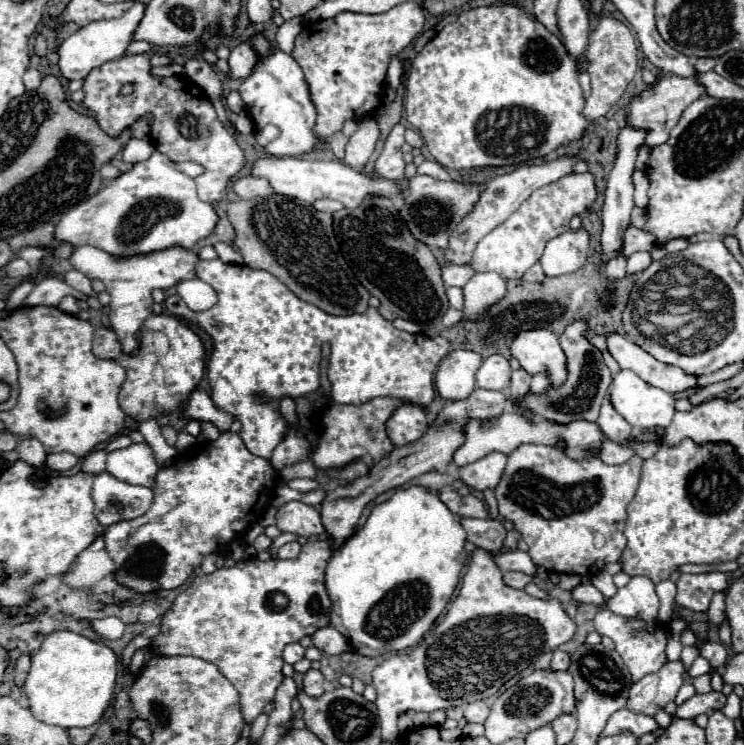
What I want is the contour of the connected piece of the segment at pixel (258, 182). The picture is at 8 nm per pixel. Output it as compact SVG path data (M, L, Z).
M252 176L238 178L232 188L234 188L234 192L238 194L240 200L252 200L252 198L258 198L258 196L272 194L272 190L270 190L270 186L268 186L266 180L252 178Z

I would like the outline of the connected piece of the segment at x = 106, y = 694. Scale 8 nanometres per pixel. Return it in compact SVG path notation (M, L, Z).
M68 630L52 632L42 642L40 650L32 654L32 668L22 690L30 700L32 714L40 722L60 728L92 726L110 704L116 684L116 666L118 658L106 644Z

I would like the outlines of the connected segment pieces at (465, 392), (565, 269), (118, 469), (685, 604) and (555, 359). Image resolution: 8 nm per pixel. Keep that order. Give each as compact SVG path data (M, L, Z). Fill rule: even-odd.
M452 350L436 370L436 390L444 400L468 398L474 390L474 374L482 356L472 350Z
M580 228L578 232L566 232L552 238L540 258L546 276L562 276L576 272L584 266L588 256L588 232Z
M142 442L142 444L130 444L128 448L110 452L106 460L106 472L128 484L152 486L158 466L154 462L154 454L150 446Z
M724 572L680 574L676 588L676 602L682 608L688 608L692 612L706 612L712 596L728 588L728 576Z
M546 328L522 330L516 334L510 352L528 374L548 372L552 386L560 386L566 380L566 356L554 332Z

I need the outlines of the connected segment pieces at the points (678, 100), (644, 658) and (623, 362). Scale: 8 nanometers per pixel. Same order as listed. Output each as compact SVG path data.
M698 58L694 64L694 70L696 70L694 76L688 76L688 78L682 78L676 74L660 76L652 86L648 86L644 92L640 92L638 96L634 96L630 100L630 104L628 104L628 126L638 128L638 130L646 130L646 144L650 148L664 144L668 140L670 130L676 126L680 114L684 112L684 108L690 106L696 98L700 98L706 92L706 88L698 82L698 76L712 70L714 64L716 64L714 58Z
M600 610L594 618L594 624L596 624L596 632L600 636L608 636L614 640L616 644L616 652L620 654L620 658L624 660L626 668L630 670L632 674L632 682L638 682L638 678L646 676L646 674L652 674L652 672L658 672L668 660L666 660L666 644L668 644L668 636L666 636L666 630L664 626L656 626L654 632L648 630L648 624L640 618L624 618L624 616L618 616L610 610Z
M606 334L606 346L612 358L620 364L620 368L636 372L642 380L656 388L662 388L670 394L678 394L696 386L694 376L688 376L676 366L658 362L654 356L650 356L646 350L642 350L638 344L630 342L622 334Z

